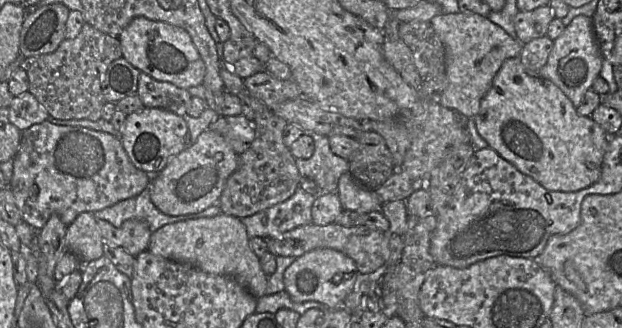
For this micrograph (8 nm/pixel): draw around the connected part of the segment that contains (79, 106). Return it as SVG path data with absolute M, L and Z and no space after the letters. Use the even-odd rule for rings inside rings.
M85 22L74 39L64 39L52 53L21 58L20 67L27 73L29 91L46 108L49 115L60 119L98 121L107 103L102 83L110 64L123 57L118 37L105 34Z

